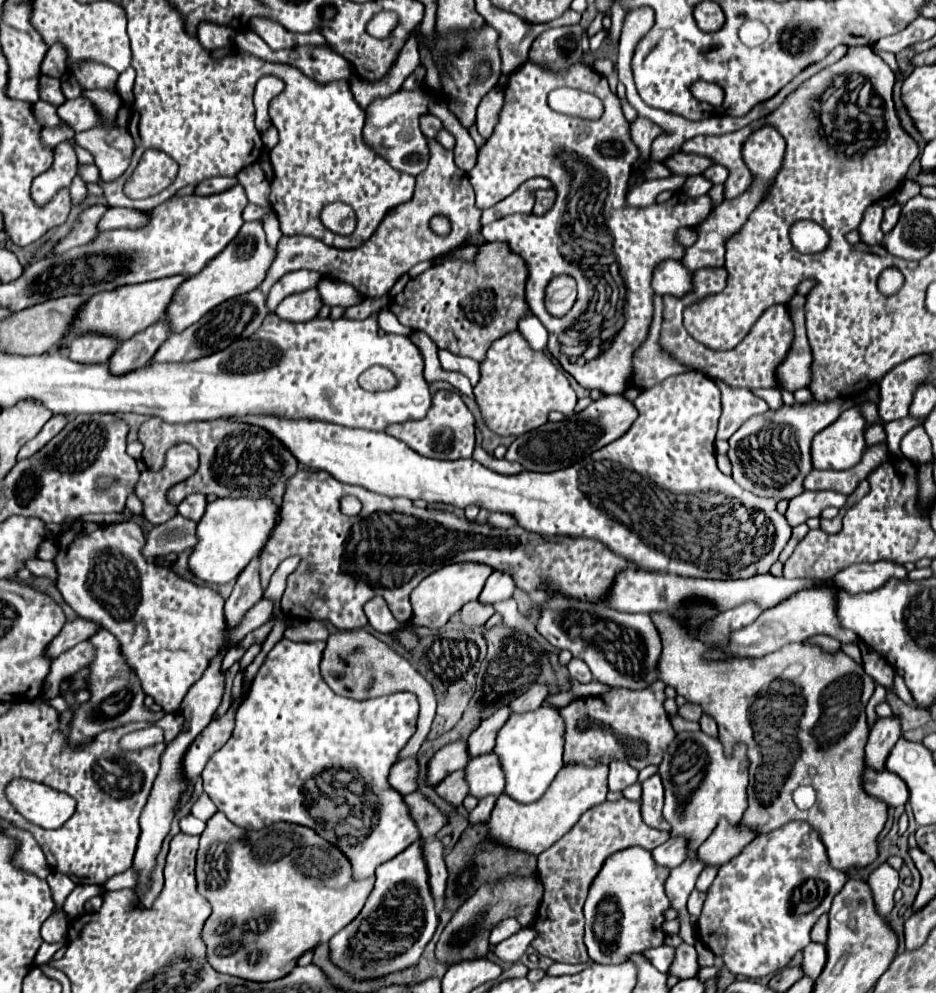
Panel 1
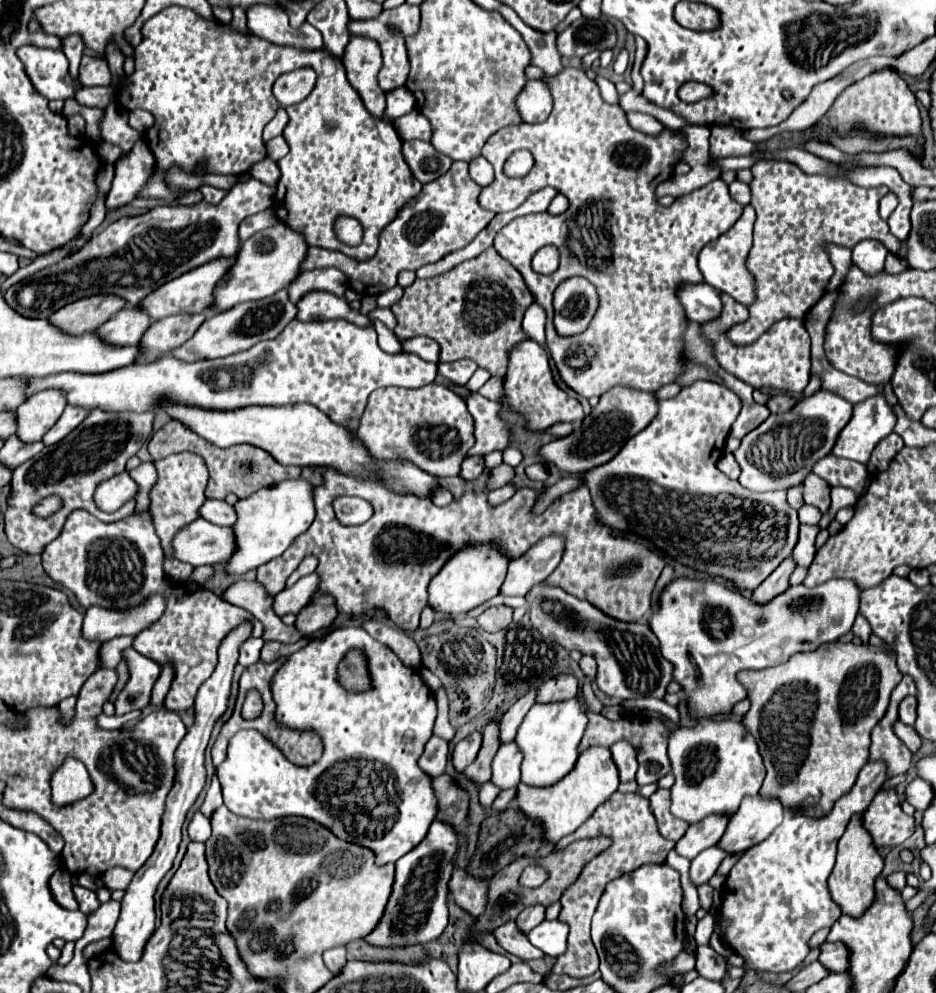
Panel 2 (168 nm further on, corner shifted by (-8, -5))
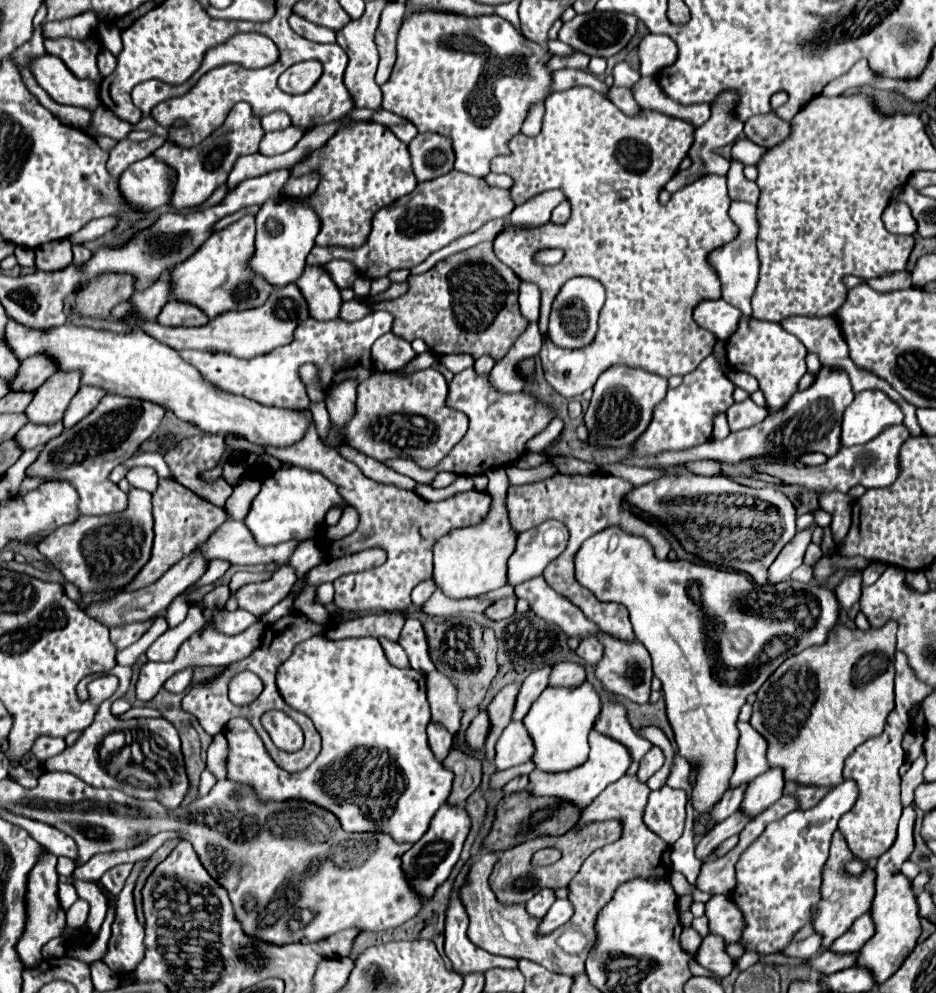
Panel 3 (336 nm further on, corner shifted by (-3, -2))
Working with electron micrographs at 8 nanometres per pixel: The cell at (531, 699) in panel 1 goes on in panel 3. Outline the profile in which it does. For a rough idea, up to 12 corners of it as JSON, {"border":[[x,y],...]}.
{"border":[[576,662],[556,664],[550,686],[578,686],[586,670]]}

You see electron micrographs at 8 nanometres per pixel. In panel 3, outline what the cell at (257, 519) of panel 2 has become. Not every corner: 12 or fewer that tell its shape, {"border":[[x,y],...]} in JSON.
{"border":[[320,472],[264,478],[246,516],[260,546],[314,538],[346,506]]}

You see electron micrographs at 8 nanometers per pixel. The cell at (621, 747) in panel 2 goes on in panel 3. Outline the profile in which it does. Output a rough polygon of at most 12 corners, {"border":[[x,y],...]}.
{"border":[[604,702],[594,728],[630,750],[634,762],[652,742],[634,732],[626,708]]}

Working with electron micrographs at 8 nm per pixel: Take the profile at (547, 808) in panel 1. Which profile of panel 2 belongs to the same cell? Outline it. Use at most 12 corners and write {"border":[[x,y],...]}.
{"border":[[605,747],[581,753],[545,789],[519,783],[513,805],[557,843],[617,791]]}

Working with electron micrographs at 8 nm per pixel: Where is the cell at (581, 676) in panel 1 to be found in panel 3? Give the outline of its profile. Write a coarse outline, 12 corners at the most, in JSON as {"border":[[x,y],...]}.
{"border":[[586,636],[578,646],[578,656],[588,664],[602,658],[602,642]]}

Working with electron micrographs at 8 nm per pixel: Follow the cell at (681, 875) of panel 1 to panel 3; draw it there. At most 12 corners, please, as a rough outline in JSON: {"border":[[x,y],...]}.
{"border":[[734,812],[702,836],[696,856],[704,862],[716,846],[740,834],[750,818]]}

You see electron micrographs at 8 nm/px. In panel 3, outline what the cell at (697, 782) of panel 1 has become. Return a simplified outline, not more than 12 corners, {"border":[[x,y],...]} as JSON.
{"border":[[748,722],[740,742],[730,786],[752,782],[768,770],[768,744]]}

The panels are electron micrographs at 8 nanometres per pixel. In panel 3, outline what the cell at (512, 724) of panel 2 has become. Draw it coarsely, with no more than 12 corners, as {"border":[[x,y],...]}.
{"border":[[552,666],[532,672],[520,688],[514,720],[522,720],[548,686]]}

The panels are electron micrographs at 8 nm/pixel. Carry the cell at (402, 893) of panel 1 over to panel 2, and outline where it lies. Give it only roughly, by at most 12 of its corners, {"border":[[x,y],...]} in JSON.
{"border":[[433,821],[395,863],[373,947],[435,941],[449,923],[455,831]]}

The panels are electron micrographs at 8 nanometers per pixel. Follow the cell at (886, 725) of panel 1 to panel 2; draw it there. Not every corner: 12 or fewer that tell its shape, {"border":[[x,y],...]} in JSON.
{"border":[[869,761],[827,817],[785,815],[723,885],[727,945],[793,971],[841,917],[837,841],[887,781]]}

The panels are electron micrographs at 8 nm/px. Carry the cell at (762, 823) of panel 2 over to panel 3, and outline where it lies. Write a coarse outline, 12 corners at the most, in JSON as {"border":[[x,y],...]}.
{"border":[[782,768],[748,784],[740,810],[756,818],[782,796]]}

